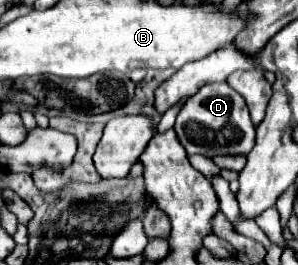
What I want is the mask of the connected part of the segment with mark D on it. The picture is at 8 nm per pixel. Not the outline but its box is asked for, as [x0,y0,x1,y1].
[175,82,255,158]

